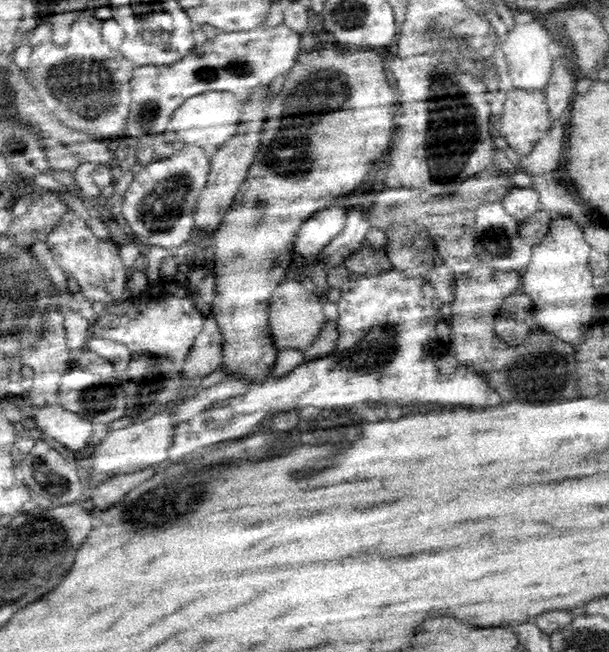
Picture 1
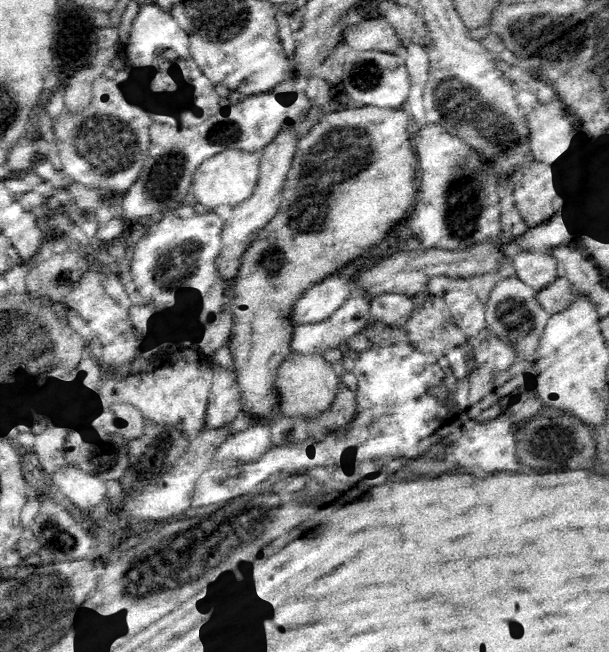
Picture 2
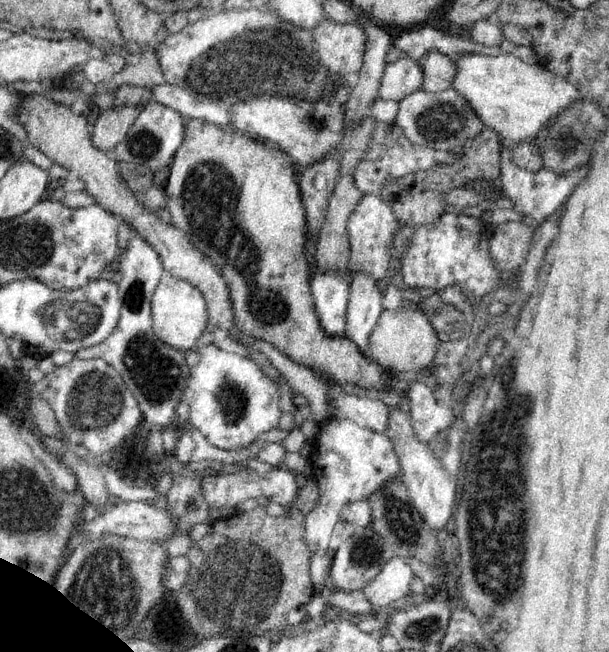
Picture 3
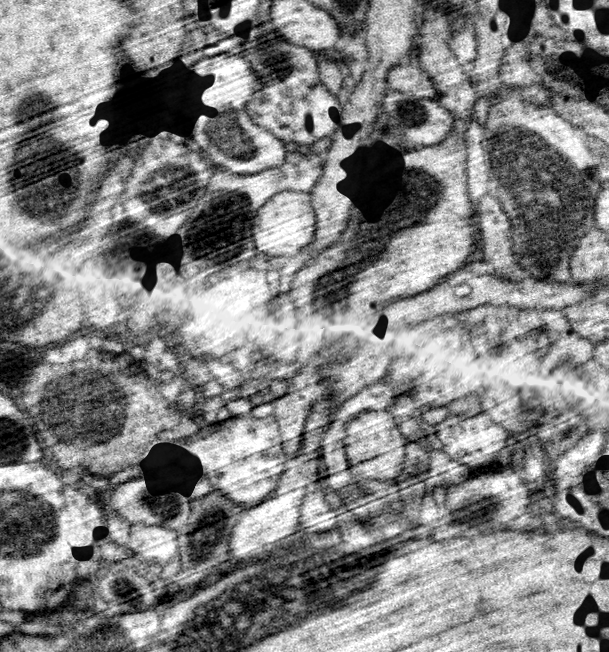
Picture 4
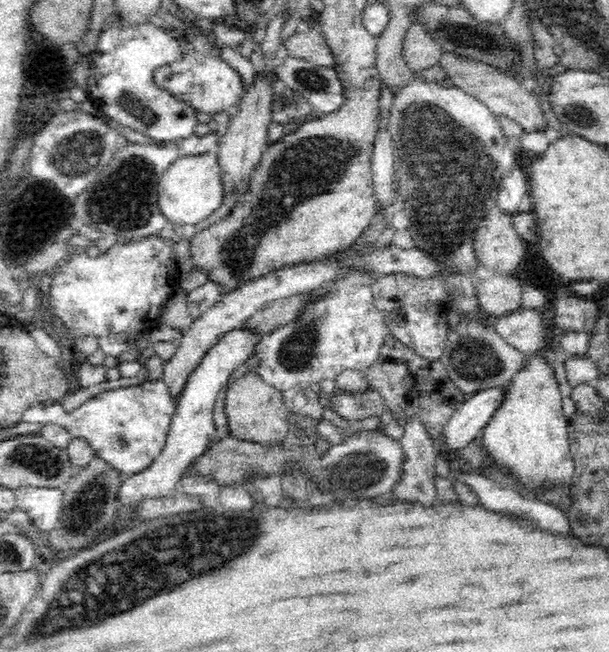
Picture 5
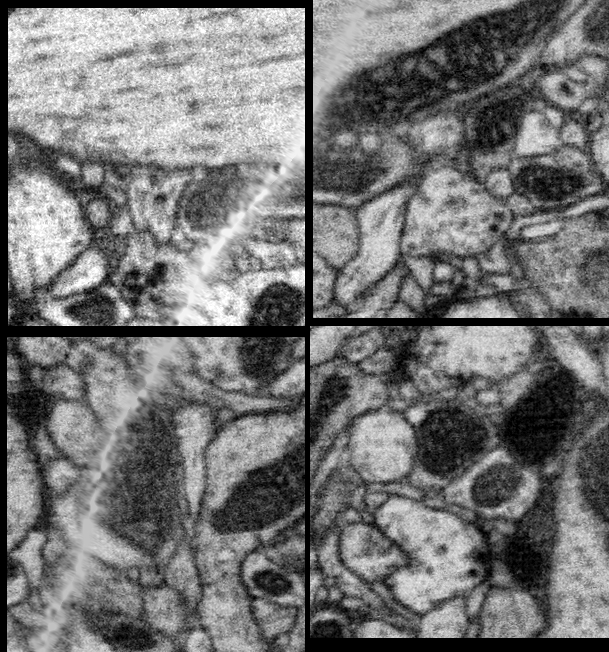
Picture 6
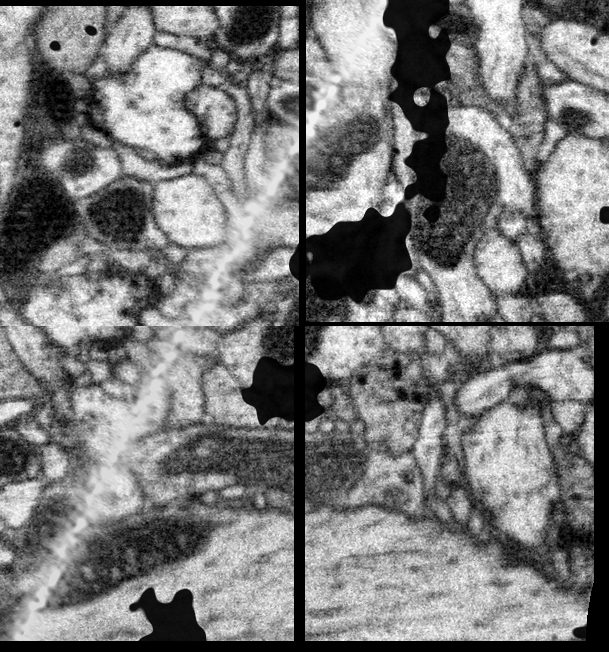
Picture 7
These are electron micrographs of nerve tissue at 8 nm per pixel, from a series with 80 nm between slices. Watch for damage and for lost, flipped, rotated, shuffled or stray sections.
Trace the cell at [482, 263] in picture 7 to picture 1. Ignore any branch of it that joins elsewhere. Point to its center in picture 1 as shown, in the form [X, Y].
[525, 120]

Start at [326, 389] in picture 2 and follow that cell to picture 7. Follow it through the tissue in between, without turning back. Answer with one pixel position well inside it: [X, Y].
[229, 402]

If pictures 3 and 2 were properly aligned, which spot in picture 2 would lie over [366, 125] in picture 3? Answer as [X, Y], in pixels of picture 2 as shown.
[480, 262]

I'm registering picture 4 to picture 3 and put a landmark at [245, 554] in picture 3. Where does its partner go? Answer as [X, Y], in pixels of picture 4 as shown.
[112, 397]

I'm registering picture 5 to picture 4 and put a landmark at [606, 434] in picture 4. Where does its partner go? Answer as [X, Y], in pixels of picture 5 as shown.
[490, 401]

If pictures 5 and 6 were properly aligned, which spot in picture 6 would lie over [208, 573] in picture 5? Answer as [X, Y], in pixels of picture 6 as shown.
[368, 71]

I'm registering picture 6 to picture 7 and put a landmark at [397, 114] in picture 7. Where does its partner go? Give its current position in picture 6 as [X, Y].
[194, 548]

